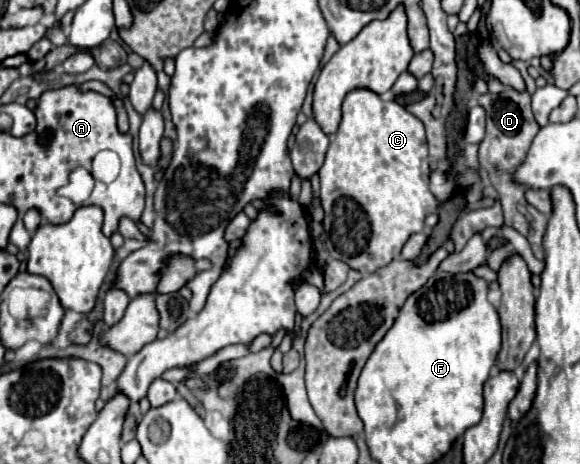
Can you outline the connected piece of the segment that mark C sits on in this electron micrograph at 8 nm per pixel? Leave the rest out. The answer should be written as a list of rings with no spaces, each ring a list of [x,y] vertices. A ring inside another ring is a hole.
[[[368,89],[350,91],[342,103],[340,127],[330,141],[326,161],[318,171],[324,233],[334,247],[334,253],[330,255],[348,263],[350,269],[360,271],[362,275],[386,267],[394,257],[400,255],[408,237],[424,229],[426,215],[438,209],[438,201],[428,189],[428,175],[428,147],[420,119],[416,119],[396,101],[382,101]]]

